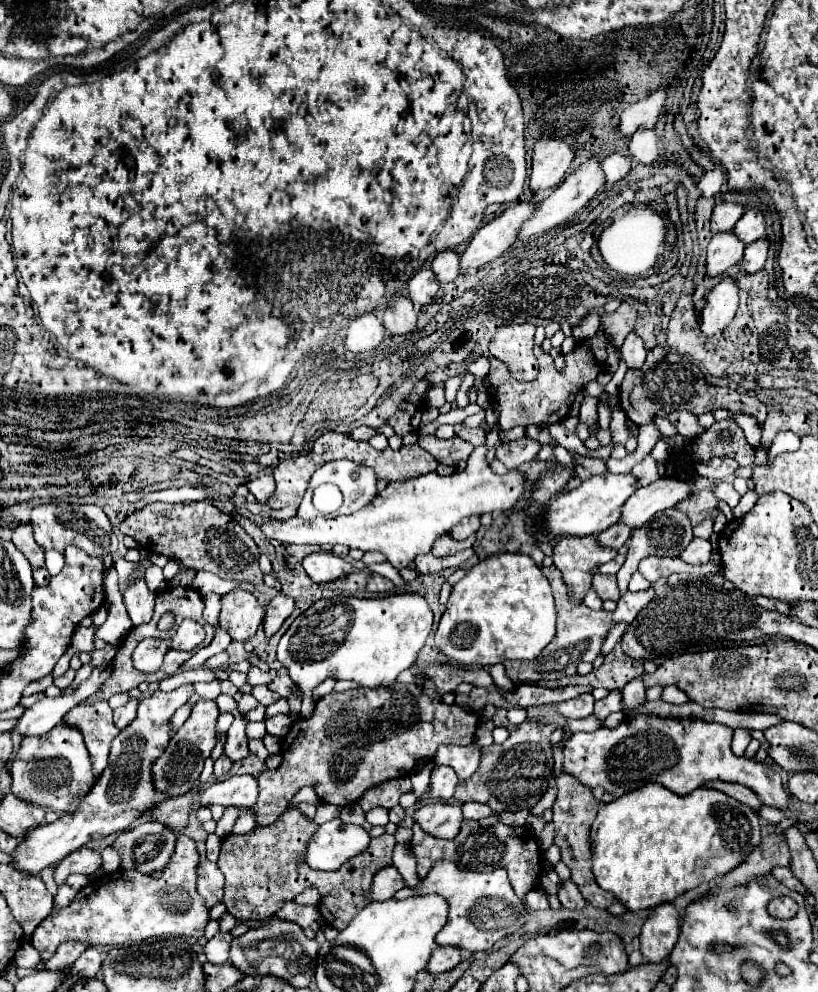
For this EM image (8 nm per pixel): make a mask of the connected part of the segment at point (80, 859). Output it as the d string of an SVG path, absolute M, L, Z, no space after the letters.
M81 847L79 851L73 851L71 855L67 855L55 867L53 879L55 879L57 885L61 885L67 879L67 875L71 875L71 873L91 875L97 869L101 869L101 853L99 851L93 851L93 849L87 849L87 847Z

